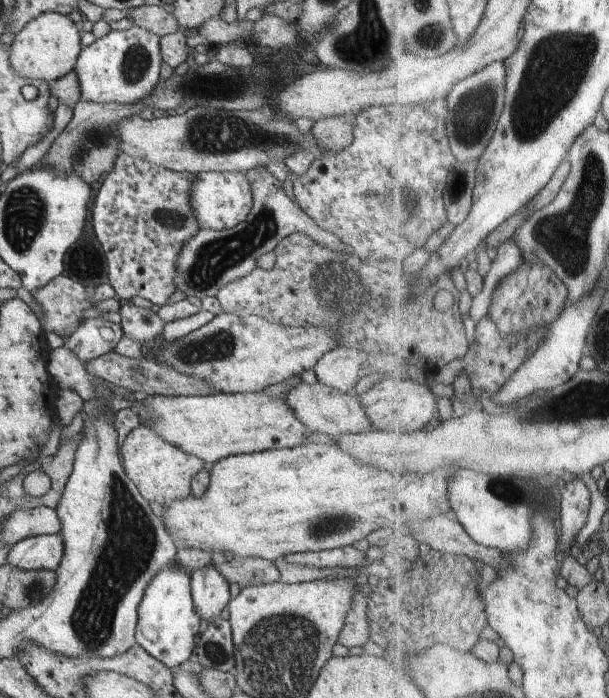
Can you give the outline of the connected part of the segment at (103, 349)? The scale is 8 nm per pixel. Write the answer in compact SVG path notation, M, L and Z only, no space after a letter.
M99 317L83 320L76 332L66 338L65 346L86 364L111 352L124 336L121 324Z

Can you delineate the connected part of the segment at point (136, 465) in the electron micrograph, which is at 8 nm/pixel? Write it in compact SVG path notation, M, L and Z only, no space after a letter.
M142 424L128 434L122 444L123 471L138 488L138 493L148 502L166 507L179 499L192 495L192 480L208 465L200 458L187 454L180 448L168 443L150 427Z

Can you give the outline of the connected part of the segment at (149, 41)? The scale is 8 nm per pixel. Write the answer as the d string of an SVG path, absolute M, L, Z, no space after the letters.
M134 25L128 30L111 31L107 36L96 39L91 46L84 47L73 69L79 81L81 99L96 103L127 104L136 104L144 100L161 80L160 70L163 62L160 49L161 38L162 36L158 34Z

